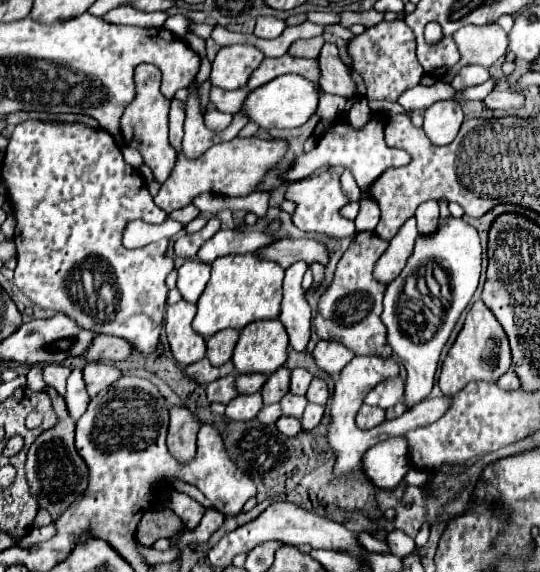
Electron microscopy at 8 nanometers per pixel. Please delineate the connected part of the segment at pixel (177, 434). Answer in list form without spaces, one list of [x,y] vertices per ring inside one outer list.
[[[186,407],[170,409],[170,427],[168,427],[168,449],[170,453],[186,463],[196,453],[196,433],[200,429],[198,417]]]

